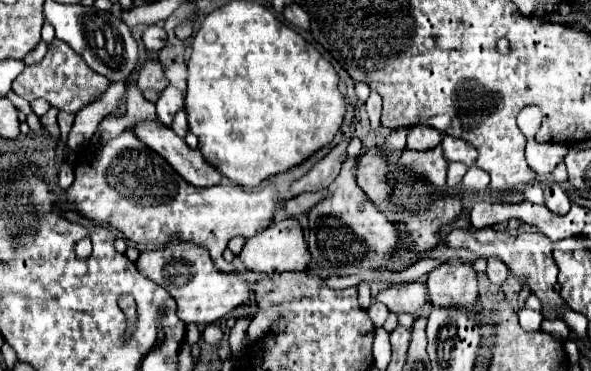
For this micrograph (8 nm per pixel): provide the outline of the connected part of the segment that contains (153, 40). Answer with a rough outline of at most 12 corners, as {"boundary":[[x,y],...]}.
{"boundary":[[149,25],[143,43],[149,51],[159,51],[167,43],[167,33],[159,25]]}

